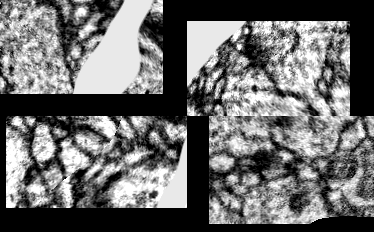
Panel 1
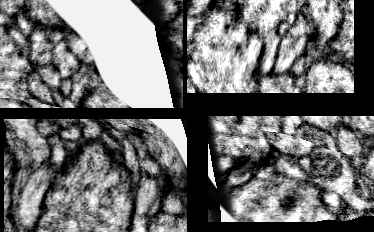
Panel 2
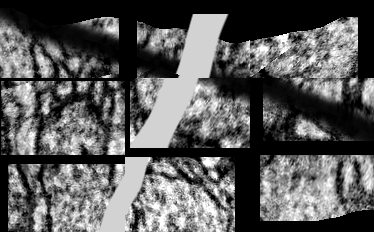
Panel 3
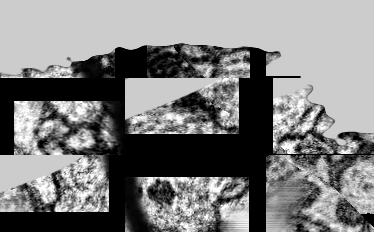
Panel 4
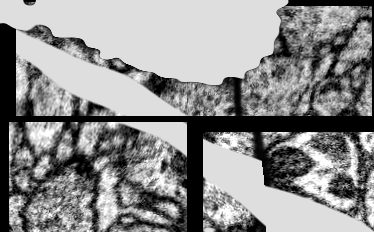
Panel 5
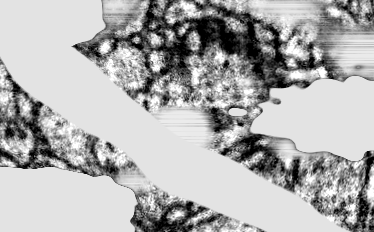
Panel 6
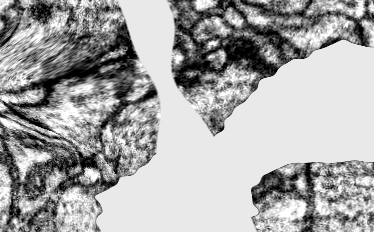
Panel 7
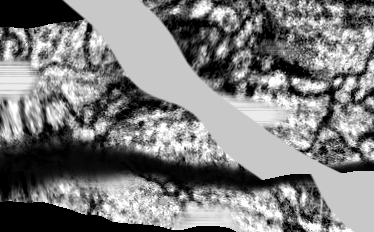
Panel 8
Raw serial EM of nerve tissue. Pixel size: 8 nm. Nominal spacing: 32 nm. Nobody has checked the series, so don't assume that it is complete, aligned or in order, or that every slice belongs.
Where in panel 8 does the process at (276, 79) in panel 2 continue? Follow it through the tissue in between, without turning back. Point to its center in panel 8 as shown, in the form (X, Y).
(352, 123)

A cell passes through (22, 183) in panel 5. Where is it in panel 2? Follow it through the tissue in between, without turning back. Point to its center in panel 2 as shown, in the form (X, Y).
(57, 143)

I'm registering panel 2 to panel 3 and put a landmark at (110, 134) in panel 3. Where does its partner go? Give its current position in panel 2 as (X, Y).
(138, 177)

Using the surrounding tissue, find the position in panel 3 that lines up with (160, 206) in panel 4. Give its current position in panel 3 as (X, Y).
(225, 105)

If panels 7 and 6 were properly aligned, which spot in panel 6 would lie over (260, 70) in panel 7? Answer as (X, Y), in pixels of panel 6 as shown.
(238, 47)

